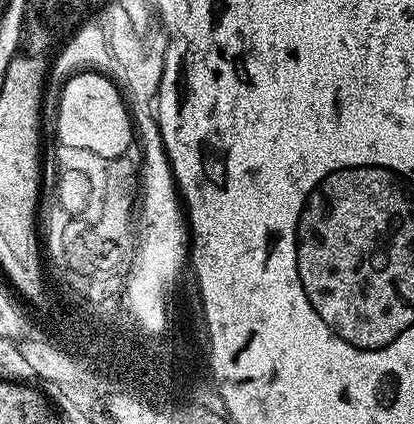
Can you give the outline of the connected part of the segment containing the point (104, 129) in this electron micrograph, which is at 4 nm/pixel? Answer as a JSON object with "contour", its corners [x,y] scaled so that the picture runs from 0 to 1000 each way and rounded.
{"contour":[[[205,163],[164,184],[133,257],[133,328],[152,328],[162,347],[193,347],[205,356],[239,361],[249,370],[268,370],[268,366],[292,361],[307,342],[307,328],[312,328],[307,292],[316,281],[316,267],[280,193],[254,179],[258,177],[246,170]]]}

